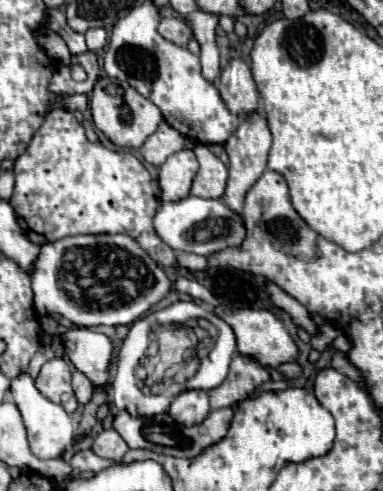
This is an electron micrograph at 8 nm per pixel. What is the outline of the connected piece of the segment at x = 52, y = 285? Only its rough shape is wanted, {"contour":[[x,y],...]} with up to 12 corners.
{"contour":[[126,234],[40,246],[38,316],[118,326],[172,280]]}

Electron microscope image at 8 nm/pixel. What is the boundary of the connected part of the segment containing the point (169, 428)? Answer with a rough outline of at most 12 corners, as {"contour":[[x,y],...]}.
{"contour":[[232,408],[182,426],[168,414],[132,418],[114,428],[128,448],[196,458],[228,434]]}

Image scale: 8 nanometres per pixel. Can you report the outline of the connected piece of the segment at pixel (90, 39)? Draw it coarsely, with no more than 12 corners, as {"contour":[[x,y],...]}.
{"contour":[[104,28],[90,30],[86,42],[90,50],[106,44]]}

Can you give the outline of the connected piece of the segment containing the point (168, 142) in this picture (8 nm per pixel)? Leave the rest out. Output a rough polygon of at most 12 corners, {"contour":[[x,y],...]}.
{"contour":[[166,122],[144,142],[140,154],[162,166],[184,148],[184,138]]}

